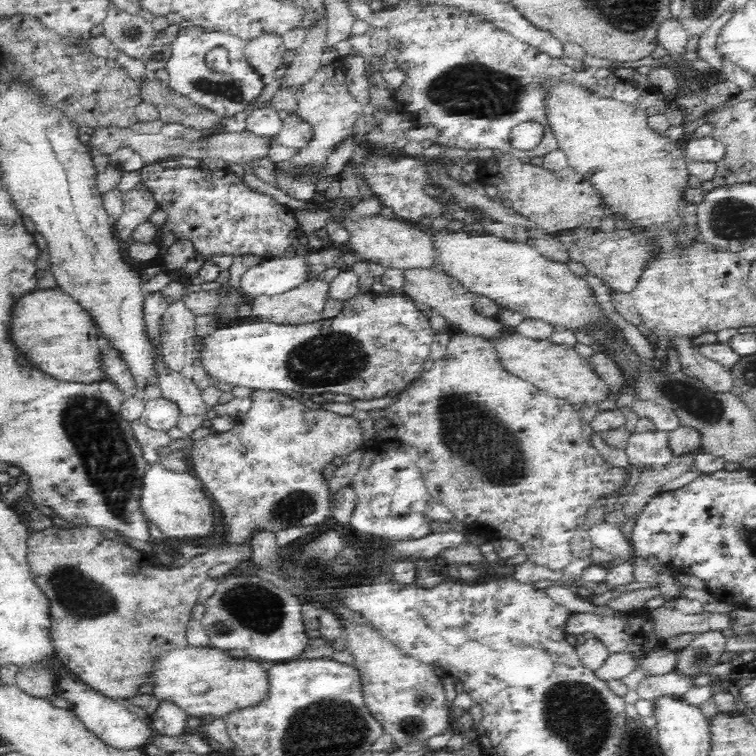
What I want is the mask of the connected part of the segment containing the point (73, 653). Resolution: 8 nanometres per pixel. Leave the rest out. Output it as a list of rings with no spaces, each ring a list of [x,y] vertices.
[[[50,526],[38,532],[32,532],[27,540],[28,545],[28,567],[31,570],[38,588],[44,592],[44,596],[50,600],[50,630],[49,637],[52,643],[56,658],[59,659],[64,667],[67,667],[79,679],[86,683],[90,688],[98,691],[100,695],[106,696],[108,699],[130,699],[137,696],[139,688],[146,683],[149,675],[149,668],[151,662],[162,653],[168,652],[170,649],[184,648],[187,645],[185,637],[186,623],[191,619],[192,607],[198,602],[199,584],[208,578],[208,570],[217,566],[218,564],[232,564],[238,562],[248,562],[250,556],[253,554],[252,545],[246,543],[243,545],[224,545],[222,548],[210,550],[205,554],[188,559],[184,564],[176,568],[170,566],[163,566],[150,560],[150,556],[146,558],[138,558],[138,550],[130,548],[130,545],[118,544],[114,540],[108,540],[100,536],[100,532],[96,528],[58,528],[58,526]]]

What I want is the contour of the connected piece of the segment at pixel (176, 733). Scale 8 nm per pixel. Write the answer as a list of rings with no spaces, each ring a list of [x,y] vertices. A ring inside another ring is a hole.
[[[165,701],[160,703],[154,714],[150,716],[150,725],[158,734],[170,738],[184,738],[186,736],[186,718],[188,718],[186,712]]]

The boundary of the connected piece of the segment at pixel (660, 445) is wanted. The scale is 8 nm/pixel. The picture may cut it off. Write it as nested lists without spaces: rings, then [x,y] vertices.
[[[661,431],[640,432],[630,436],[626,454],[630,468],[663,468],[673,456],[668,447],[669,434]]]

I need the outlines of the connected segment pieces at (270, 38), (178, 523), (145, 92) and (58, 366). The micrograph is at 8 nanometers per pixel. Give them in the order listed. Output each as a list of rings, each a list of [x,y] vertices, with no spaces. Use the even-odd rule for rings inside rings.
[[[264,34],[250,40],[245,48],[245,57],[258,77],[272,76],[283,65],[286,47],[283,37]]]
[[[150,464],[142,475],[139,507],[146,520],[156,524],[167,538],[208,538],[216,531],[214,502],[205,496],[202,483],[196,475],[187,472],[172,472],[158,464]]]
[[[151,74],[140,82],[139,88],[143,102],[156,106],[159,118],[165,123],[180,123],[201,131],[214,128],[222,131],[224,117],[218,117],[218,113],[194,104],[188,97],[173,91],[168,82],[162,82]]]
[[[58,286],[54,290],[36,289],[14,302],[8,340],[32,368],[38,368],[40,372],[58,378],[58,381],[89,383],[102,380],[97,329],[88,314]]]

